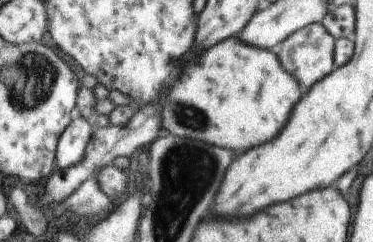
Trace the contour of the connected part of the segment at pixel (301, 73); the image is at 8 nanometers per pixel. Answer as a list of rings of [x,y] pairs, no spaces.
[[[321,23],[309,24],[282,39],[274,53],[282,68],[297,79],[297,85],[309,89],[315,81],[323,79],[335,67],[332,60],[334,41]]]

